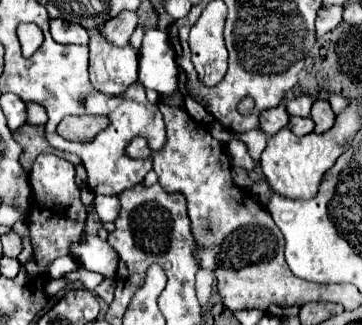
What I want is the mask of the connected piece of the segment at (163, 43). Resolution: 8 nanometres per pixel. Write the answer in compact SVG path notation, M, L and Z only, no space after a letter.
M148 29L138 55L138 81L146 89L154 89L164 97L180 93L180 71L174 61L174 49L164 31Z

